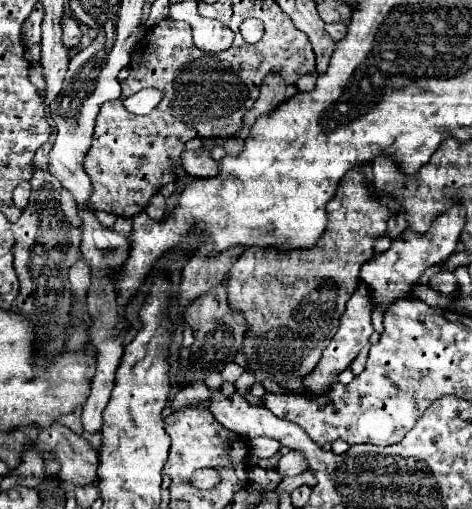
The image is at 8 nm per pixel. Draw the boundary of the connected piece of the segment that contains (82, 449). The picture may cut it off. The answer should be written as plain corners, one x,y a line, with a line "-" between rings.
53,424
49,428
39,430
37,450
53,452
53,456
61,462
63,482
73,482
75,486
91,486
99,478
97,452
83,436
77,436
61,424

